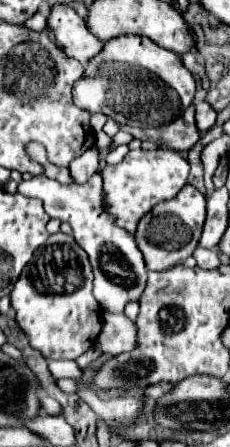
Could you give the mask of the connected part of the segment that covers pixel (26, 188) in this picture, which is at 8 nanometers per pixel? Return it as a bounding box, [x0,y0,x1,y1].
[17,174,147,314]

